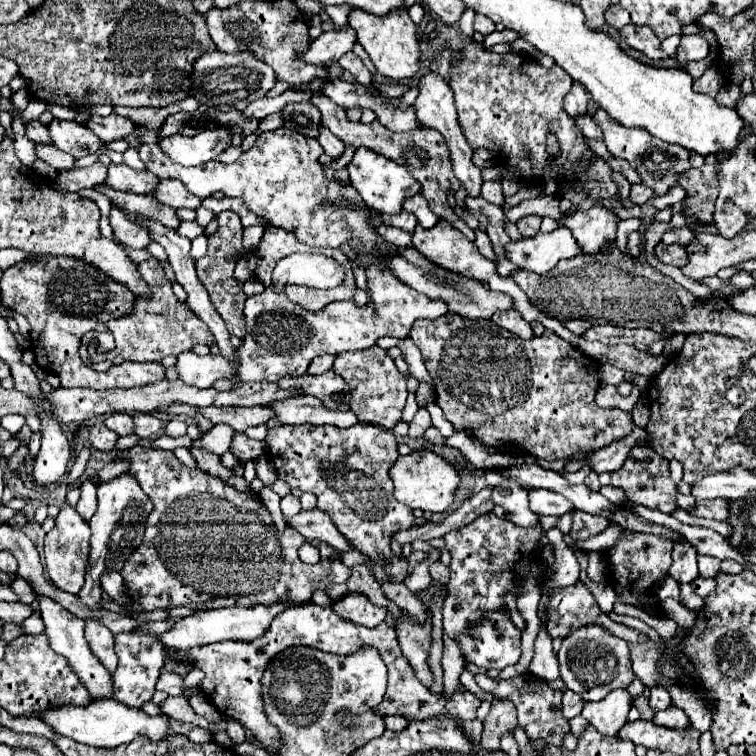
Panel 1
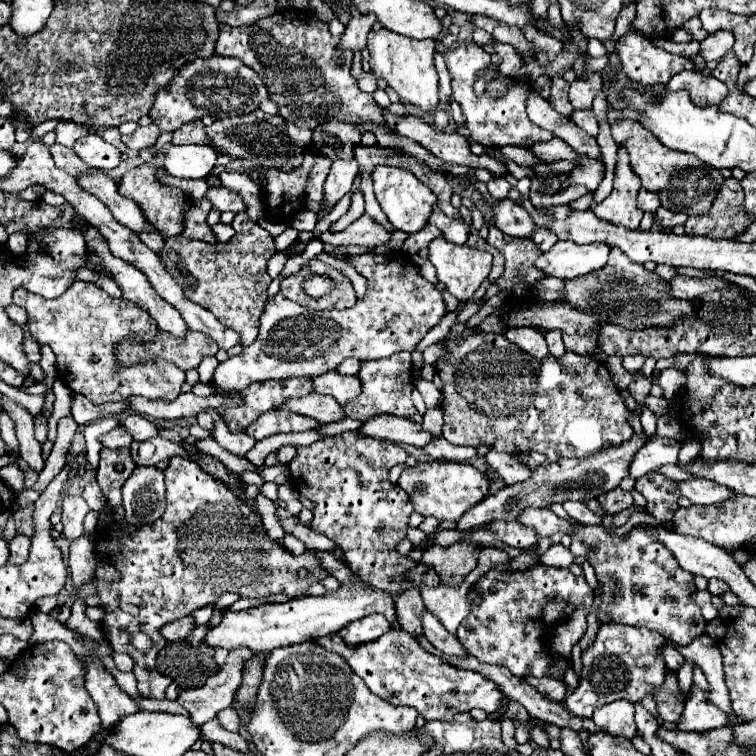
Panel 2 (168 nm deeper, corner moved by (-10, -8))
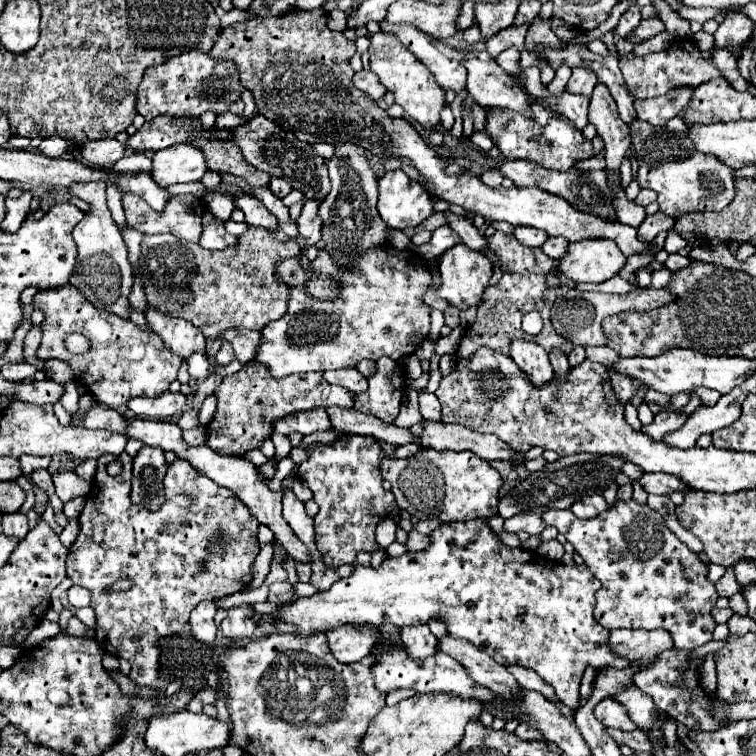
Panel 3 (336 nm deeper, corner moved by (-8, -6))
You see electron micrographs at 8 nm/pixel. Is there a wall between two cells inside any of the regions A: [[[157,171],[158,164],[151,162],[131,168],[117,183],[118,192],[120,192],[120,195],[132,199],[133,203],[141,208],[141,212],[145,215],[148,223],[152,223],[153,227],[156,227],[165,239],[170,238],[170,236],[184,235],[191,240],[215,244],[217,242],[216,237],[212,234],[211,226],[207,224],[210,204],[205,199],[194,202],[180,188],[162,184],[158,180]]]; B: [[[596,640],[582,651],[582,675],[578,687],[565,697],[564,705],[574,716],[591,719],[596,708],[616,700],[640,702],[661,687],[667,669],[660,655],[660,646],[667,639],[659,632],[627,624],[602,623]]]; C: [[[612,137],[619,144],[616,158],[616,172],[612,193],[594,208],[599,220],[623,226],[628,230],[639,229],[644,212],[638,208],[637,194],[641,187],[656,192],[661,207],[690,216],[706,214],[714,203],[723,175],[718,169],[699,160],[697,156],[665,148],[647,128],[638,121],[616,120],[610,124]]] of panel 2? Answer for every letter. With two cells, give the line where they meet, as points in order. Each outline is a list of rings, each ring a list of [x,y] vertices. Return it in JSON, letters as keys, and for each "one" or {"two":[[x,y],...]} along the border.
{"A":{"two":[[194,202],[182,215],[181,234]]},"B":"one","C":{"two":[[619,147],[627,153],[628,163],[639,177],[641,186]]}}

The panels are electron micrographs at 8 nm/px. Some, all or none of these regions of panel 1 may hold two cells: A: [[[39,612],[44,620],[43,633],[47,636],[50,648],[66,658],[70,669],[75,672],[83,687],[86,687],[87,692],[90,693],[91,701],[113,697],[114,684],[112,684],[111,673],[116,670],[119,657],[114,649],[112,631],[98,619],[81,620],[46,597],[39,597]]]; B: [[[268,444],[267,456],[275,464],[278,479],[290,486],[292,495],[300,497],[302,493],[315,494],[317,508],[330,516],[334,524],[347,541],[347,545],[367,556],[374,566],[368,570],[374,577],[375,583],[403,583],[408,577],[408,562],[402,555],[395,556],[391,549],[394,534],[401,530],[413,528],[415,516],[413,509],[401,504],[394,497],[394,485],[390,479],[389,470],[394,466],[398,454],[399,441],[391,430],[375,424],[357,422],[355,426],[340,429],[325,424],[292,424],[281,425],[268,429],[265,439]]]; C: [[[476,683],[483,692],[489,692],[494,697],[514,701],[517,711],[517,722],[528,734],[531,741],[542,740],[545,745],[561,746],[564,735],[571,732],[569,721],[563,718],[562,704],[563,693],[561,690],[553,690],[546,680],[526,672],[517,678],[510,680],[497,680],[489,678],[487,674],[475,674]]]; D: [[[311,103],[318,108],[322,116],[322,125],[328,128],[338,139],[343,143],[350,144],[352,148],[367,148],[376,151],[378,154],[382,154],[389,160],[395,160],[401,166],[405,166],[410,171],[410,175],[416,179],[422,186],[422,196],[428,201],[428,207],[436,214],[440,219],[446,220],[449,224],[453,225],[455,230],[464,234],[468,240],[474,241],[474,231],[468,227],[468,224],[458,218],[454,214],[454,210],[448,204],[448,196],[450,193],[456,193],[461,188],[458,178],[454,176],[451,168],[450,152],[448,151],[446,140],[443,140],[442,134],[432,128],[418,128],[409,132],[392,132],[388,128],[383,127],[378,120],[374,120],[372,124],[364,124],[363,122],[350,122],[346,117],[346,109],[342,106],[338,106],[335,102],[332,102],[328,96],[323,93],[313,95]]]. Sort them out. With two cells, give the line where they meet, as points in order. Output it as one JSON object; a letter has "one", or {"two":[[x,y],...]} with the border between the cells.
{"A":{"two":[[86,621],[84,636],[89,648],[110,673]]},"B":"one","C":"one","D":"one"}

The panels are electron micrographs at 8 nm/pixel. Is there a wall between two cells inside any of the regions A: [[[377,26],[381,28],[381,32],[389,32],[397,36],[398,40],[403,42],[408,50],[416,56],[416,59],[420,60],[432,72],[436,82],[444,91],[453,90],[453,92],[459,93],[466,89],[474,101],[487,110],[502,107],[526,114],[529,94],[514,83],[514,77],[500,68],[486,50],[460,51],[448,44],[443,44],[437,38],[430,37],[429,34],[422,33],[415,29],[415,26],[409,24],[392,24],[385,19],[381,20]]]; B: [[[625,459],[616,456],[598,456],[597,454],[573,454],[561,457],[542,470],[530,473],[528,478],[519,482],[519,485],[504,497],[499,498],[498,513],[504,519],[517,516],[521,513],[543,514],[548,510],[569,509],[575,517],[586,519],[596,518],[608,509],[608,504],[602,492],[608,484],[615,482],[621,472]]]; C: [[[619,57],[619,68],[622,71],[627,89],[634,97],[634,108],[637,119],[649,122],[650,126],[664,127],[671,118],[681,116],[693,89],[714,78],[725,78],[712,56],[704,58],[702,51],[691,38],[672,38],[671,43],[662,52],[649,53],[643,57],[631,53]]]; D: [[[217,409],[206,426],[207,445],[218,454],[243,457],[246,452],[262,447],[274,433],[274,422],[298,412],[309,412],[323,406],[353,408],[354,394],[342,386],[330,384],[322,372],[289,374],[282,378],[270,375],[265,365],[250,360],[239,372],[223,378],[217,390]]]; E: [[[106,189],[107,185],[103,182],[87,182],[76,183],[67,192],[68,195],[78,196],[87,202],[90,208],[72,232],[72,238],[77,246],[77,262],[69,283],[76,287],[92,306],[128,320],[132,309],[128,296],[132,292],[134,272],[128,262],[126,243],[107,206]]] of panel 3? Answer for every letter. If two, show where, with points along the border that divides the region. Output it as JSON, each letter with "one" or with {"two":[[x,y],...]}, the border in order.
{"A":{"two":[[464,52],[462,64],[466,71],[466,88]]},"B":{"two":[[601,493],[591,493],[580,497],[569,509]]},"C":{"two":[[693,88],[689,86],[675,86],[661,95],[635,99]]},"D":"one","E":"one"}

